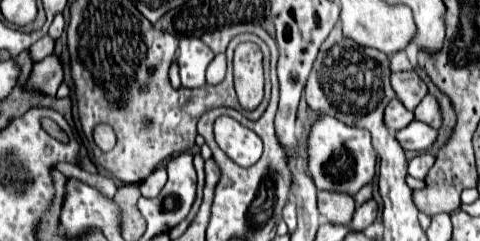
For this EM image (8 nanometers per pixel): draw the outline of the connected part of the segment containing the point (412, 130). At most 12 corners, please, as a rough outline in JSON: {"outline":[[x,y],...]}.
{"outline":[[413,121],[397,131],[403,149],[427,151],[437,139],[437,129]]}

